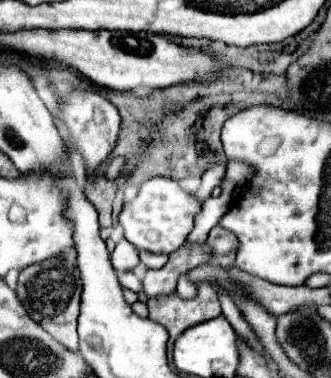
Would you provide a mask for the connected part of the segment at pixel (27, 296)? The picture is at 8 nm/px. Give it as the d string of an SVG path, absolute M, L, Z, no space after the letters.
M74 246L70 250L64 250L58 254L58 258L50 258L42 264L28 266L18 276L16 294L30 314L34 322L38 322L58 344L62 344L68 350L78 350L78 334L76 334L76 318L80 308L80 294L82 294L82 282L78 274L76 264L76 250Z

